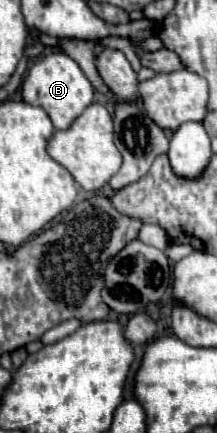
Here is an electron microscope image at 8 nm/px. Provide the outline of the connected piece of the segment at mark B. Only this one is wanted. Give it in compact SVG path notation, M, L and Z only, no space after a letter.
M53 52L41 56L31 64L31 68L25 74L21 94L25 102L41 106L49 114L55 130L67 130L73 124L73 120L93 102L95 88L73 58L69 58L63 52Z

